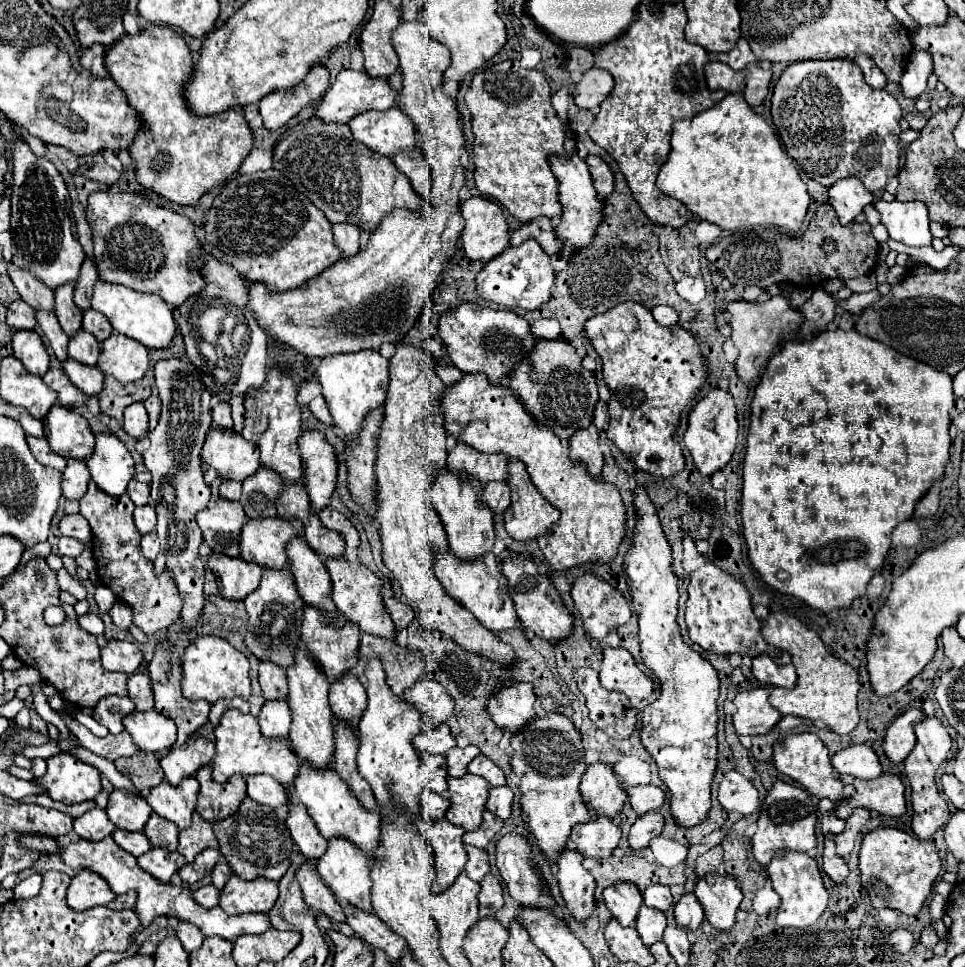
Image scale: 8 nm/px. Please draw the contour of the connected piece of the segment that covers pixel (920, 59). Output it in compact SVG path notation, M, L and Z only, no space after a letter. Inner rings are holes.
M915 49L907 61L903 77L899 81L903 97L917 99L927 87L927 77L933 73L933 61L927 51Z

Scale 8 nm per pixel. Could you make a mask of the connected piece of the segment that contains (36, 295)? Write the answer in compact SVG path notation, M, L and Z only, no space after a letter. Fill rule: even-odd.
M11 261L7 263L7 275L25 303L29 303L33 309L53 311L53 291L37 275L13 265Z

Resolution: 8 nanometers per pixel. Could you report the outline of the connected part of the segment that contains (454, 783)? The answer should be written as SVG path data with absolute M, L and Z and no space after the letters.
M467 773L459 779L447 777L447 781L449 781L451 807L447 809L445 817L451 823L461 825L465 831L473 831L475 827L479 827L479 823L483 819L485 803L487 803L489 787L487 787L485 779Z

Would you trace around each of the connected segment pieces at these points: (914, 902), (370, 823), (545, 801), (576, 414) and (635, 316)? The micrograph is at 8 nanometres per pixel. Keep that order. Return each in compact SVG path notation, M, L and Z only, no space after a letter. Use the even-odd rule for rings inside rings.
M879 827L865 835L859 849L861 885L867 889L875 909L889 907L905 915L915 915L933 893L933 883L941 871L941 859L933 841L921 841L893 827Z
M301 763L299 777L295 779L295 795L299 803L307 807L307 813L315 821L323 839L331 841L335 837L343 837L351 841L357 849L361 849L361 853L367 859L375 855L381 839L381 817L373 811L363 811L363 807L355 803L355 795L347 791L343 779L339 779L339 775L335 775L333 769L319 771L319 769L313 769L309 763Z
M547 713L545 717L535 717L535 723L531 723L523 735L513 735L511 747L515 751L511 765L521 781L519 789L523 821L537 839L543 857L549 863L555 863L561 851L567 847L573 827L591 821L591 813L579 797L579 783L583 771L587 769L583 761L585 747L581 733L569 717L561 713Z
M537 341L535 351L509 377L511 393L523 403L537 425L549 427L559 439L569 439L575 431L593 421L593 409L599 401L595 375L581 365L581 357L567 341Z
M633 301L621 303L597 317L591 317L585 323L585 331L593 349L601 357L605 385L611 391L611 401L607 405L609 409L607 439L613 445L617 445L623 451L623 455L641 471L647 471L657 477L671 477L681 473L685 459L673 433L679 423L681 409L695 399L707 377L707 369L703 365L703 357L699 353L699 343L695 341L695 337L685 329L681 329L679 325L661 327L653 319L649 309Z

